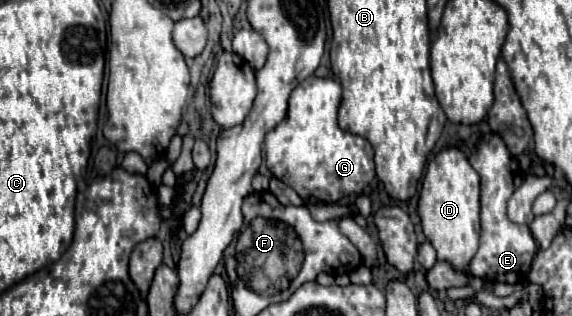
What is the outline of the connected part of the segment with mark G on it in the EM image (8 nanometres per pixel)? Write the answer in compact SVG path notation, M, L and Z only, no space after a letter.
M320 77L304 79L290 93L284 121L264 137L268 169L302 199L314 197L324 203L336 203L348 195L360 195L376 175L372 145L364 137L338 127L340 97L340 81Z

